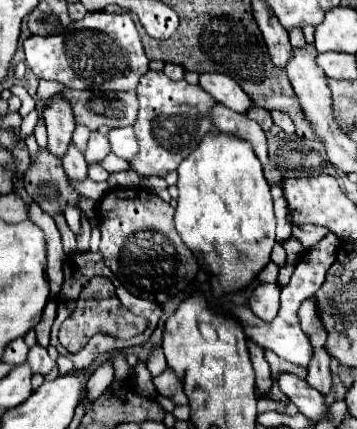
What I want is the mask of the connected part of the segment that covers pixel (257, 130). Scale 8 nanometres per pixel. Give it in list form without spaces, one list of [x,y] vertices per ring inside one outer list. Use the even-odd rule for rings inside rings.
[[[214,104],[212,110],[210,110],[210,118],[212,122],[216,124],[218,130],[222,132],[228,132],[228,134],[236,134],[244,140],[248,140],[252,146],[254,146],[254,152],[258,156],[258,160],[262,162],[262,168],[264,168],[264,176],[266,180],[272,184],[276,180],[280,180],[280,172],[270,164],[268,160],[268,146],[266,146],[266,136],[264,136],[264,130],[250,118],[246,118],[244,114],[240,112],[234,112],[230,108],[226,108],[224,104]]]

